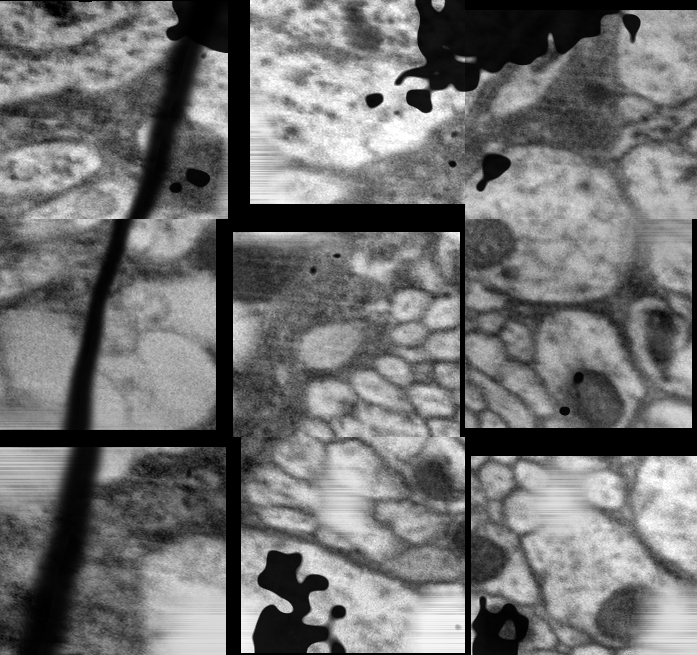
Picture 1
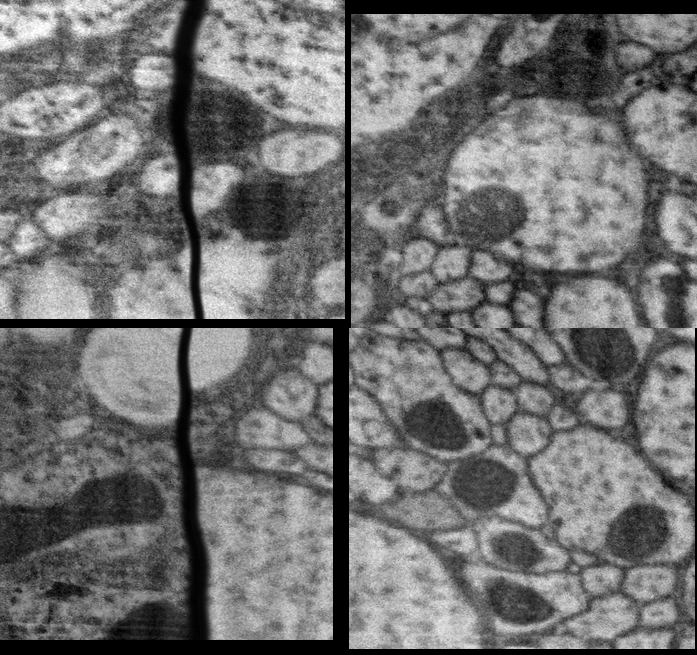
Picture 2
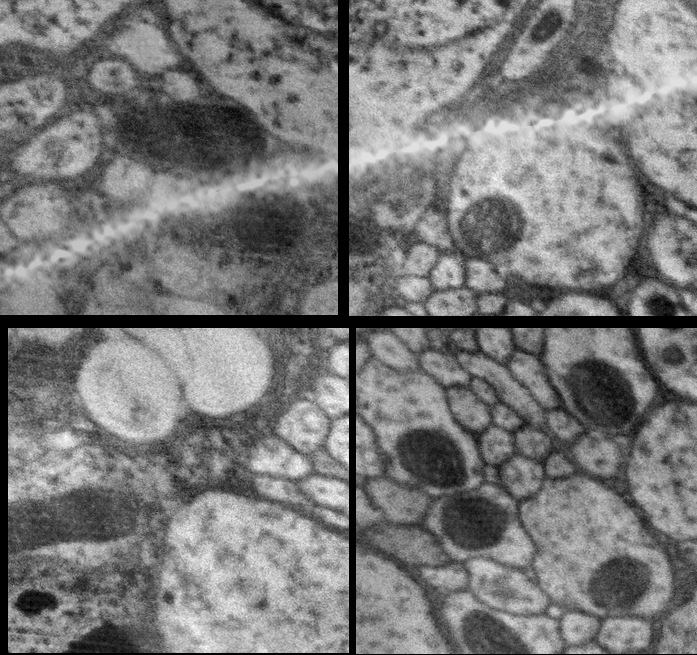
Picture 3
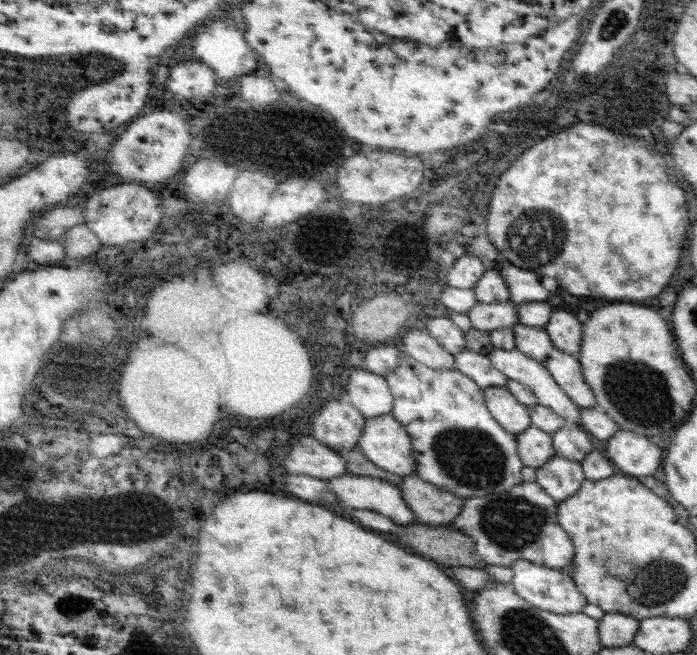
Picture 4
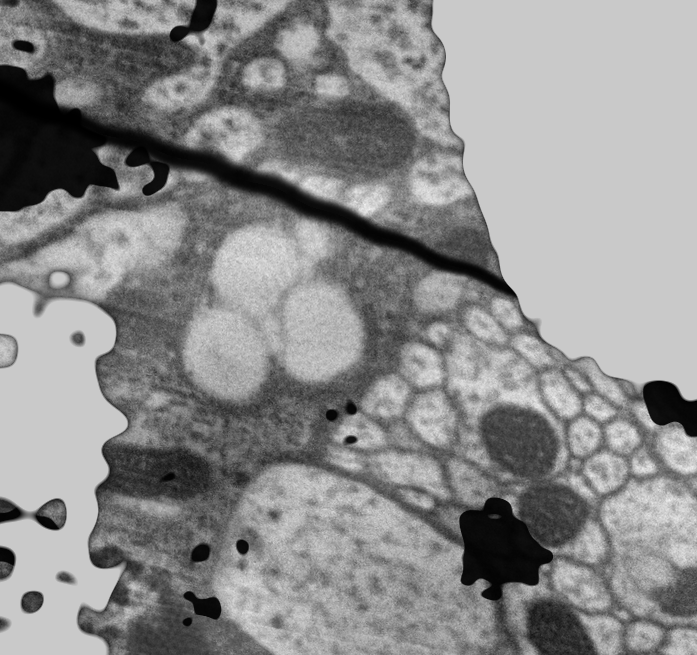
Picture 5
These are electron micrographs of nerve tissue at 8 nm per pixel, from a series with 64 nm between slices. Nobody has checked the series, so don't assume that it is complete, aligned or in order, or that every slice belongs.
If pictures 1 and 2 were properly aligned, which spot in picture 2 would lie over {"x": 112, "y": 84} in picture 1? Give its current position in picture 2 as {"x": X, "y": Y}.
{"x": 103, "y": 25}

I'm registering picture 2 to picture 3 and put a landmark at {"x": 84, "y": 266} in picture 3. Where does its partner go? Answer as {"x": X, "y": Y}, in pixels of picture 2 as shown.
{"x": 110, "y": 273}

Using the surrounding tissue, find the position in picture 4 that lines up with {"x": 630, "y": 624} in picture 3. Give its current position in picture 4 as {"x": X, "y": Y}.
{"x": 672, "y": 624}

